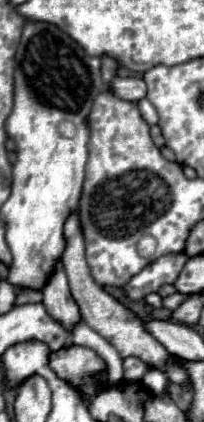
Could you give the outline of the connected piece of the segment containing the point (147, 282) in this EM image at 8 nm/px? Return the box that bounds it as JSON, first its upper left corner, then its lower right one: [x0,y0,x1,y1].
[124,254,188,300]

